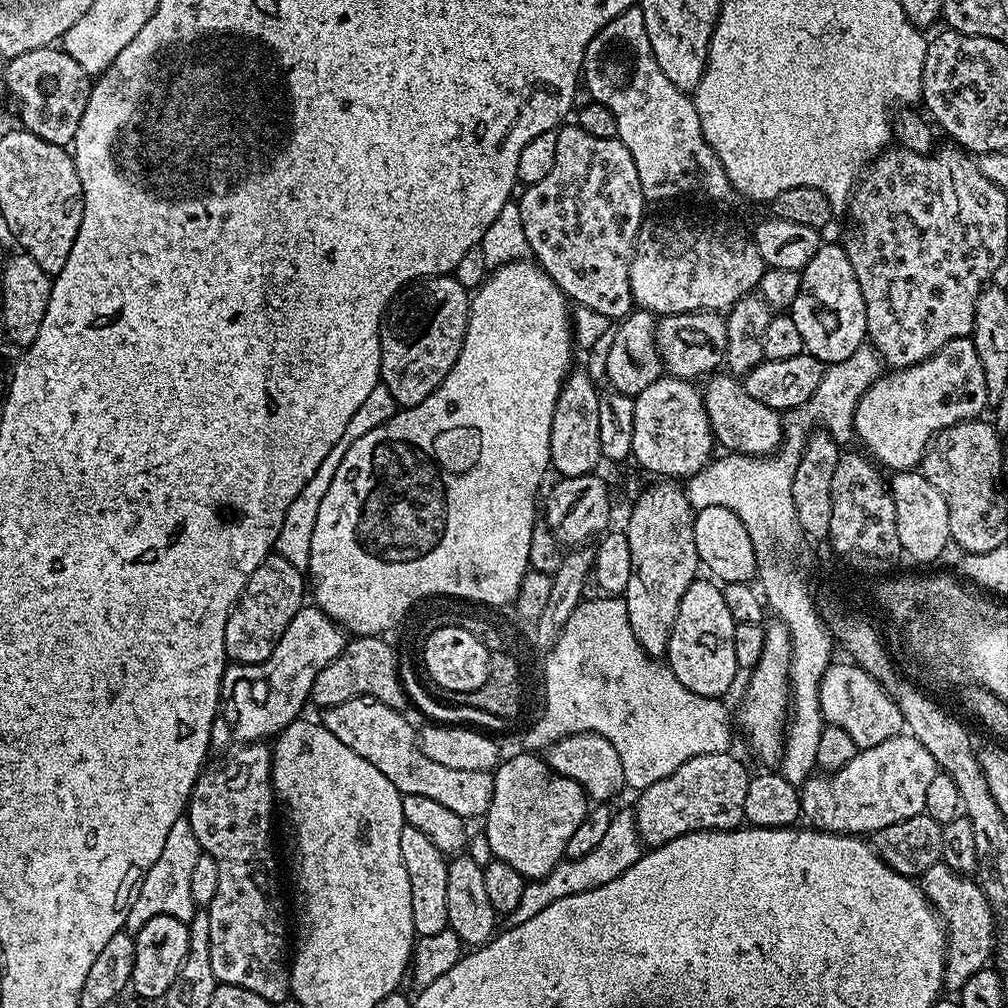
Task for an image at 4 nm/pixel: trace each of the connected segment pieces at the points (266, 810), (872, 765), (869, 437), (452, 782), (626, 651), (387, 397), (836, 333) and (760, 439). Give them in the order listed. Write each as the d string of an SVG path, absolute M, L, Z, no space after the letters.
M257 742L255 744L241 744L231 750L225 751L216 761L213 759L201 771L196 784L192 787L192 797L188 799L186 817L193 827L194 836L200 843L200 851L205 856L214 858L218 866L218 891L206 907L210 918L210 970L214 970L214 978L222 984L230 986L242 986L242 990L254 990L258 998L266 998L273 1006L280 1006L280 1003L290 996L288 987L288 974L290 971L290 916L284 913L284 892L280 889L280 872L276 869L276 844L272 841L272 808L274 812L274 797L272 795L272 750L267 743Z
M911 734L886 738L878 746L859 749L850 762L831 775L816 774L805 781L800 788L800 810L803 819L821 832L871 834L882 826L921 815L926 789L937 771L930 750L918 738Z
M963 336L946 342L930 358L909 368L889 371L875 380L856 407L854 436L868 447L867 455L877 465L912 470L919 465L924 449L937 432L977 419L980 411L988 407L982 362L978 362L974 342Z
M367 698L342 702L333 708L325 708L322 712L322 723L338 742L346 742L354 754L362 754L366 762L378 766L396 789L404 796L422 794L422 798L434 798L434 802L442 802L446 810L454 810L462 818L468 816L483 817L492 801L492 778L487 772L474 770L450 770L450 766L442 766L434 762L434 758L426 758L418 743L418 732L408 720L388 720L384 724L386 709Z
M608 598L583 599L570 614L558 642L547 649L544 660L544 704L536 725L524 736L523 747L528 750L546 750L554 742L567 736L593 732L618 750L622 758L624 782L629 789L643 790L654 786L662 778L674 774L682 762L698 758L698 754L718 754L729 751L732 744L734 716L728 713L723 699L694 694L686 690L668 668L667 663L653 658L638 646L634 630L630 630L630 614L623 606L612 608Z
M383 382L376 384L374 390L370 390L370 395L362 402L362 406L358 406L358 411L350 417L350 422L346 422L346 431L339 436L338 442L334 442L334 447L327 452L326 458L322 458L318 470L314 470L314 475L310 477L310 482L306 482L306 486L298 490L298 498L290 502L290 510L286 510L286 518L282 518L282 530L278 530L275 555L286 558L290 566L301 570L307 569L310 562L310 541L314 535L314 521L318 518L322 498L326 498L326 490L330 490L330 482L334 482L334 470L338 470L338 462L346 458L346 450L350 450L350 446L354 446L354 442L362 438L362 434L370 434L370 430L382 426L382 422L395 416L397 411L398 405L390 390L386 390Z
M821 243L818 254L814 254L814 258L810 258L810 262L806 262L806 266L800 269L798 298L794 298L790 309L790 314L794 318L794 326L798 326L798 331L802 334L804 351L818 358L825 366L842 362L842 358L850 358L850 354L854 354L854 350L858 350L860 345L865 343L868 334L866 302L862 298L858 278L854 278L854 266L850 266L847 251L839 243L836 244Z
M716 374L707 381L708 385L703 385L704 405L706 406L706 414L710 418L710 426L712 427L712 435L715 443L720 444L721 449L727 450L732 454L741 456L770 456L777 448L780 447L780 441L784 438L784 420L781 413L776 412L770 406L762 406L762 402L758 402L755 398L750 398L750 394L746 394L743 383L737 377L731 374Z

